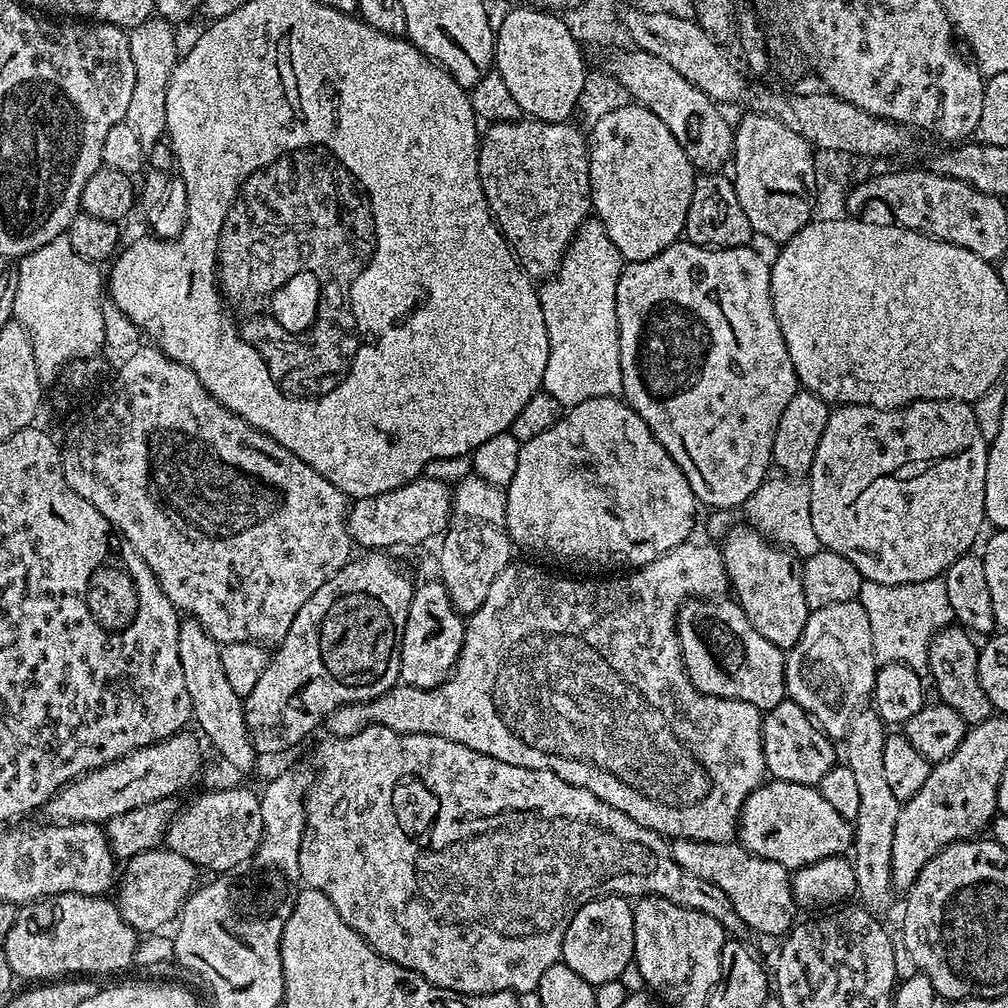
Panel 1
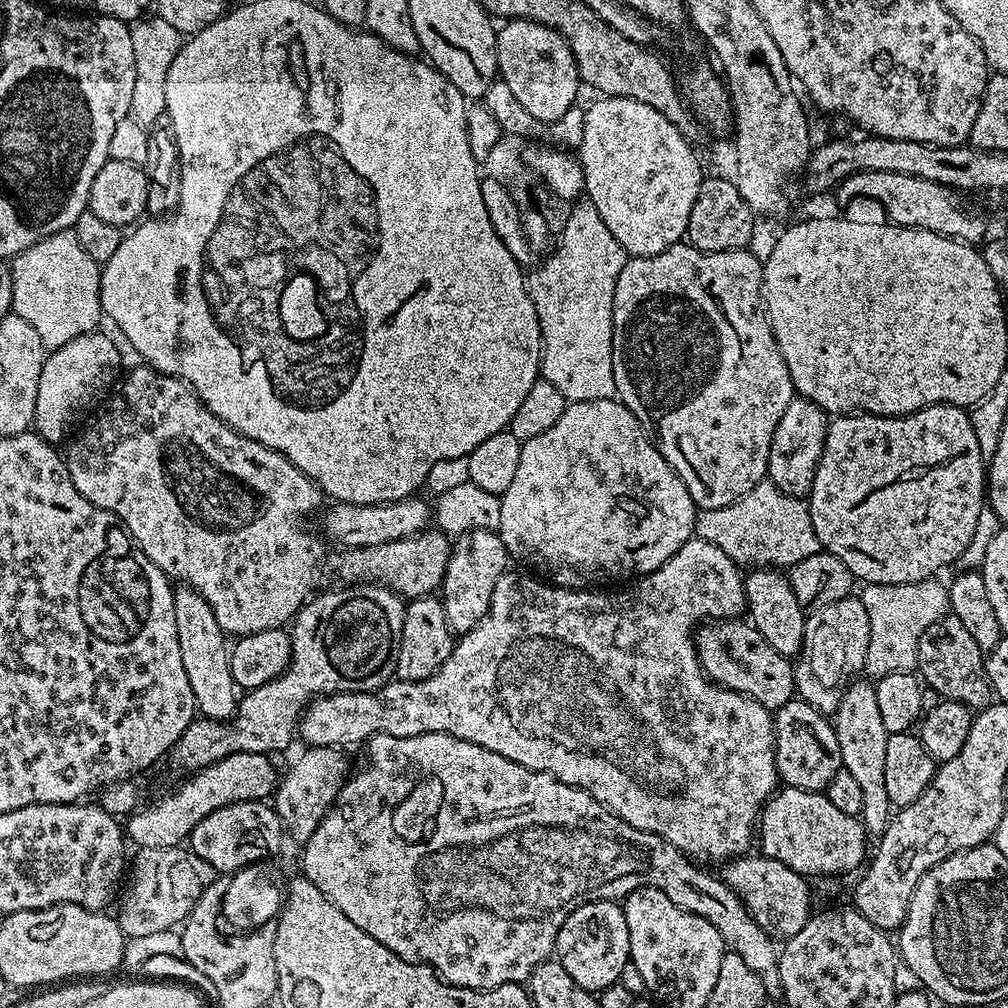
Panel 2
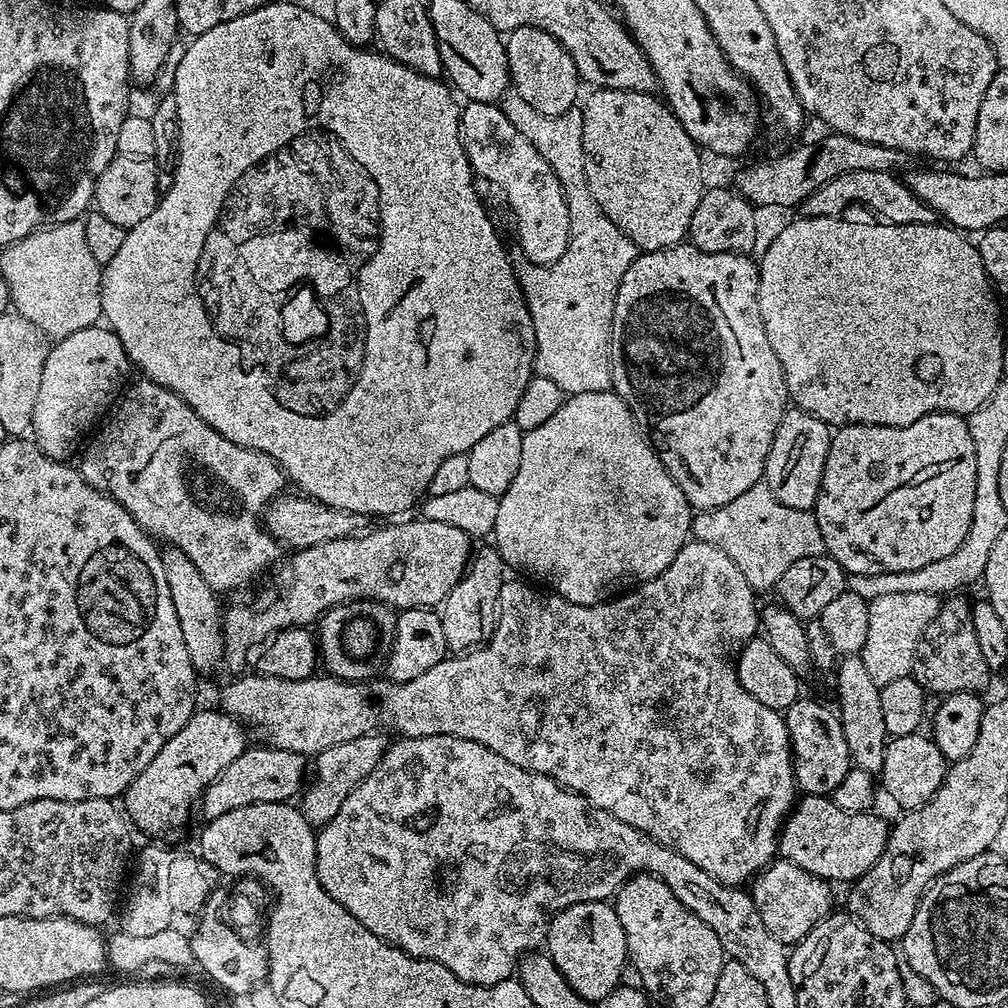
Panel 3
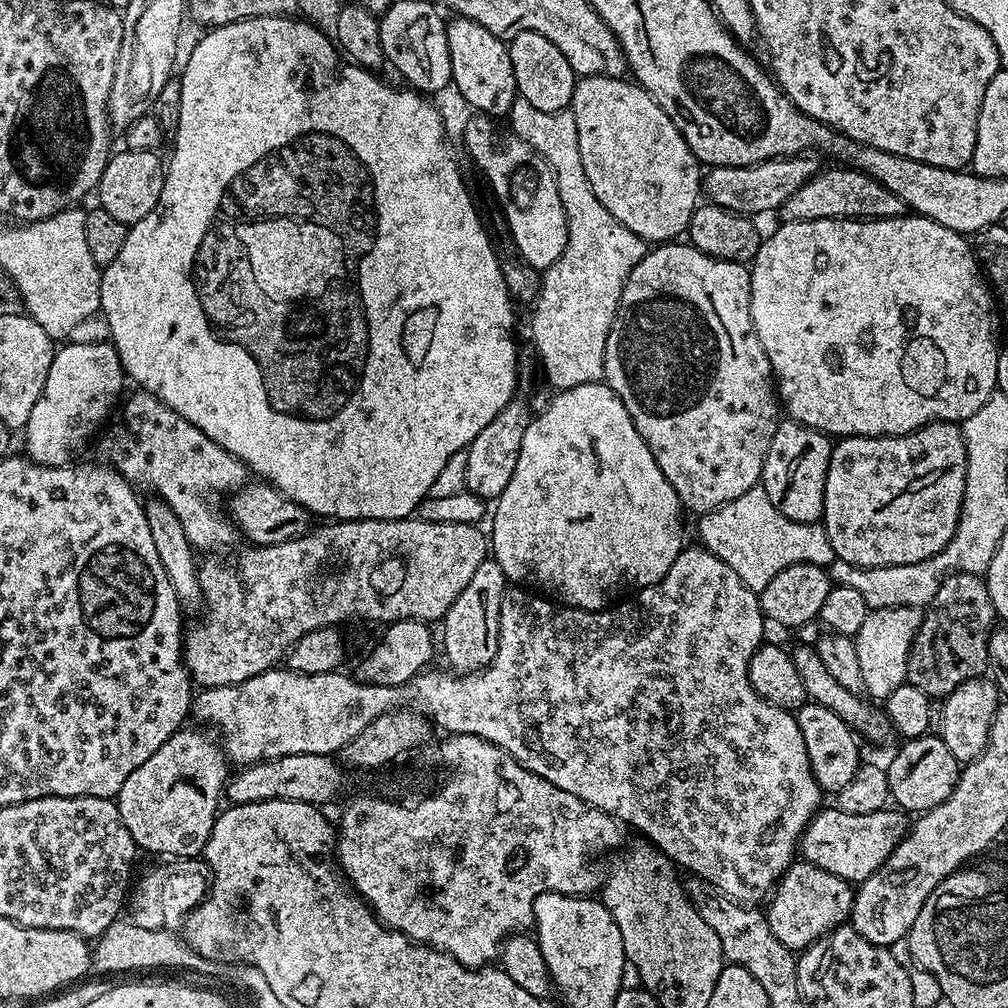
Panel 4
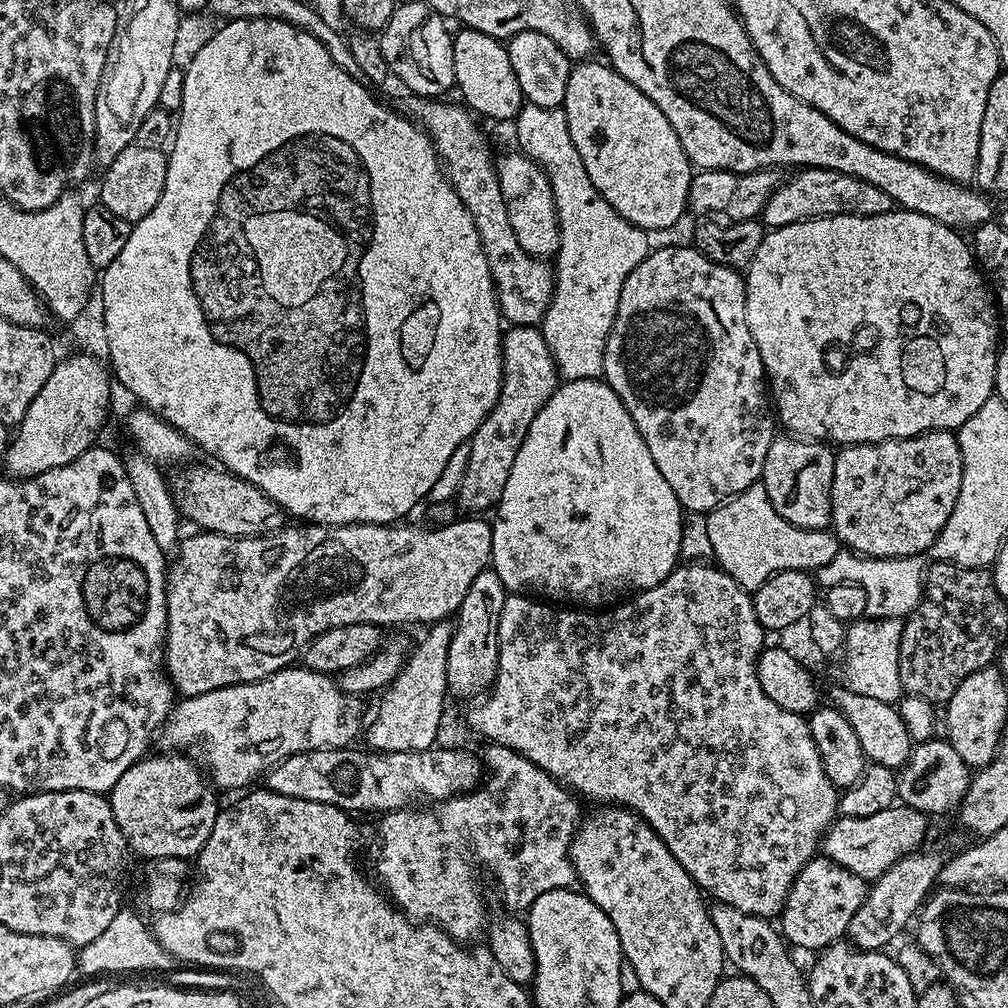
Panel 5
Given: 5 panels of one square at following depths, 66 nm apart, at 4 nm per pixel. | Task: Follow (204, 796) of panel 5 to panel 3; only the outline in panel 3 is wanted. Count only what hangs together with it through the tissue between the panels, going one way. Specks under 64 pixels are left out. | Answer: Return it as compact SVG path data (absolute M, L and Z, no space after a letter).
M223 710L215 711L193 712L186 726L182 726L182 730L154 754L154 762L150 762L124 792L122 808L127 819L146 835L160 836L171 824L182 823L191 814L192 803L203 797L210 782L214 782L214 778L218 778L218 774L249 747L250 740L244 737L245 729L240 721L233 720Z

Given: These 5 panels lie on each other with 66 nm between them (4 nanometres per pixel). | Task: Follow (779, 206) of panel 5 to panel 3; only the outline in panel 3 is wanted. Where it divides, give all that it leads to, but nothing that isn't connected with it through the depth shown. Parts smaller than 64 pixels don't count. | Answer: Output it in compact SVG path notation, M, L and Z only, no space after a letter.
M854 170L850 174L838 174L826 186L814 190L804 200L802 212L804 216L839 217L851 204L861 204L872 212L877 212L881 221L890 224L934 224L938 217L926 202L922 202L911 192L899 175L878 170Z

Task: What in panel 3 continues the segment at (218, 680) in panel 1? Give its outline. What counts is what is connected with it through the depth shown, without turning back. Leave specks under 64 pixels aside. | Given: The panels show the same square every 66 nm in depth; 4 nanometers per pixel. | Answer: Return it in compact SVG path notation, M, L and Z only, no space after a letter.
M168 546L160 553L160 561L166 570L166 586L170 586L170 598L178 615L182 638L186 644L191 664L199 673L214 669L223 661L224 643L222 631L222 610L218 608L217 593L202 578L202 574L182 550Z

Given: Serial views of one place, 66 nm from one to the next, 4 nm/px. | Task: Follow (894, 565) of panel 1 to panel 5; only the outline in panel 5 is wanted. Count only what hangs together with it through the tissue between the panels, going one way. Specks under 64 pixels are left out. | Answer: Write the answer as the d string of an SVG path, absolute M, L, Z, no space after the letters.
M948 430L923 432L905 440L880 444L850 444L836 452L832 483L831 531L841 545L874 558L898 558L927 553L938 538L962 486L962 454L955 435Z

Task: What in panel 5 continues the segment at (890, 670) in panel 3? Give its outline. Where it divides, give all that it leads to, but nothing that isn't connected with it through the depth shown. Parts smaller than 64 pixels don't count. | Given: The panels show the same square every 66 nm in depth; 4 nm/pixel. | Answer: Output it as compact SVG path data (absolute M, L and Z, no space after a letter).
M894 617L877 620L861 618L847 625L844 649L843 687L854 690L854 694L866 694L866 698L878 698L878 702L896 704L904 687L900 681L900 647L904 620Z

